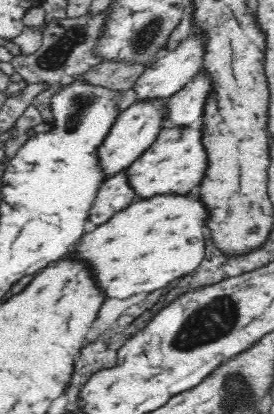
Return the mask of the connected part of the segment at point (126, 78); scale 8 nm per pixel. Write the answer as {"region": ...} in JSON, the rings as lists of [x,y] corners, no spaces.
{"region":[[[101,61],[77,78],[89,86],[102,86],[112,92],[127,92],[146,69],[142,64],[115,64]]]}

